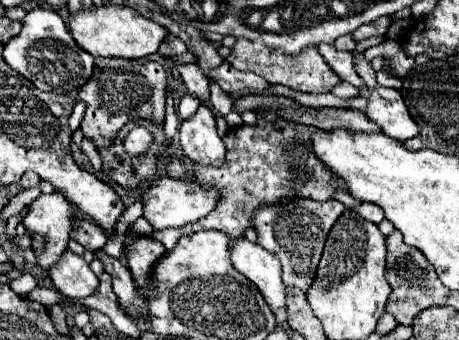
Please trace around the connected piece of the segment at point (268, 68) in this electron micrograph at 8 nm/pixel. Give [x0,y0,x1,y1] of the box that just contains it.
[226,38,342,94]

